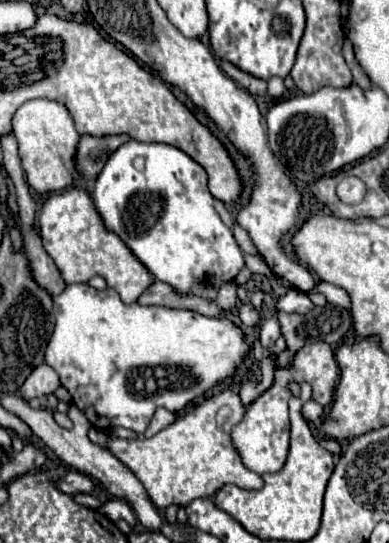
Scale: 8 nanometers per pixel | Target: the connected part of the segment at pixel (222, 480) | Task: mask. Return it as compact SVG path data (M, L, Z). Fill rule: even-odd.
M222 391L150 439L110 439L96 427L92 427L88 435L94 443L116 455L140 479L158 509L166 509L168 505L186 507L186 503L194 499L214 497L214 491L228 483L242 489L262 489L262 477L242 465L230 439L230 429L242 421L242 415L244 405L240 397L234 391Z

